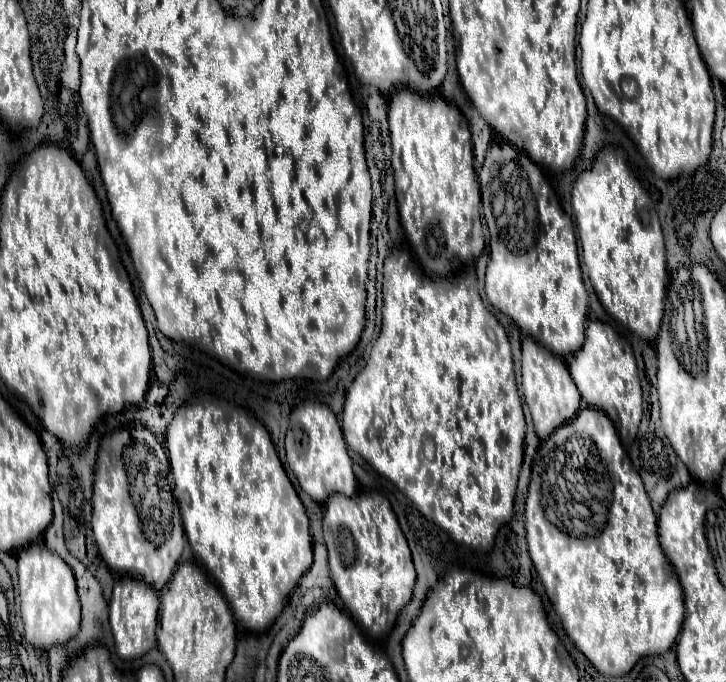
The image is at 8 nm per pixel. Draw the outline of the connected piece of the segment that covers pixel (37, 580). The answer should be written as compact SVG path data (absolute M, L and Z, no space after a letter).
M42 542L30 544L18 552L18 590L24 638L30 646L48 652L52 646L64 646L80 628L80 600L76 580L68 564L52 554Z

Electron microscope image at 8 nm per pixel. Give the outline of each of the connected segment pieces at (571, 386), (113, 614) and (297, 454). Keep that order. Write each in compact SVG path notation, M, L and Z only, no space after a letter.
M532 338L522 340L522 390L524 400L530 410L538 438L546 440L562 424L570 422L580 408L580 392L568 374L568 368L562 358L556 358L550 350L536 344Z
M122 578L114 584L110 598L110 628L114 634L116 654L122 660L132 660L144 656L150 648L156 646L156 624L158 624L158 592L146 586L136 578Z
M304 402L300 406L296 406L290 414L290 422L288 422L288 430L286 430L286 458L288 458L288 466L294 472L300 488L316 502L326 502L332 494L344 494L348 498L352 498L356 494L356 476L352 472L352 460L346 452L346 442L340 430L340 424L334 416L334 412L322 404L322 402Z

